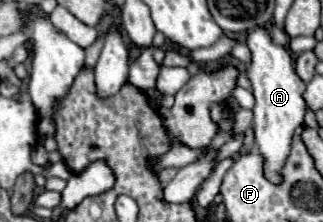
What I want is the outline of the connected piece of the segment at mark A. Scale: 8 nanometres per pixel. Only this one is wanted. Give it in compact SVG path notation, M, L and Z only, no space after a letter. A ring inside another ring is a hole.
M262 26L262 28L252 28L246 32L246 46L250 48L252 62L246 70L246 76L252 82L252 92L256 98L256 104L252 108L254 112L254 134L256 134L256 144L260 148L260 154L264 156L264 170L266 178L274 184L280 182L278 170L284 166L292 136L298 124L304 122L304 112L306 112L306 102L304 102L304 90L306 84L298 78L292 66L292 56L288 48L276 46L272 42L272 34Z

